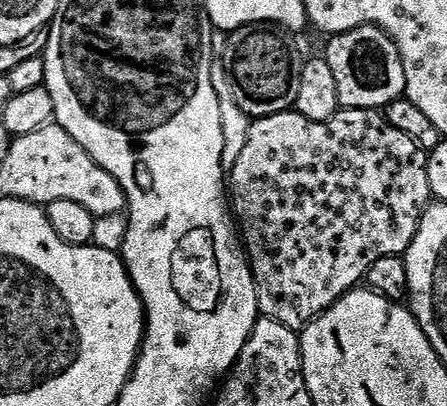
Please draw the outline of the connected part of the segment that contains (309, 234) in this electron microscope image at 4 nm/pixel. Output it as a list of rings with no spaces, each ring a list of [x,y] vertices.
[[[346,108],[338,110],[330,120],[311,122],[311,118],[303,118],[303,114],[290,110],[270,116],[258,116],[250,123],[247,146],[243,146],[239,162],[235,162],[232,172],[228,173],[227,192],[231,197],[231,211],[243,241],[245,255],[249,258],[249,268],[253,271],[258,313],[264,319],[283,322],[283,326],[287,326],[292,332],[300,333],[336,300],[342,300],[348,292],[354,291],[364,281],[367,270],[371,270],[373,263],[379,262],[379,258],[404,256],[419,230],[419,222],[426,208],[431,203],[429,158],[416,142],[407,138],[407,134],[395,130],[395,126],[391,126],[391,122],[387,122],[380,111],[371,108]]]

